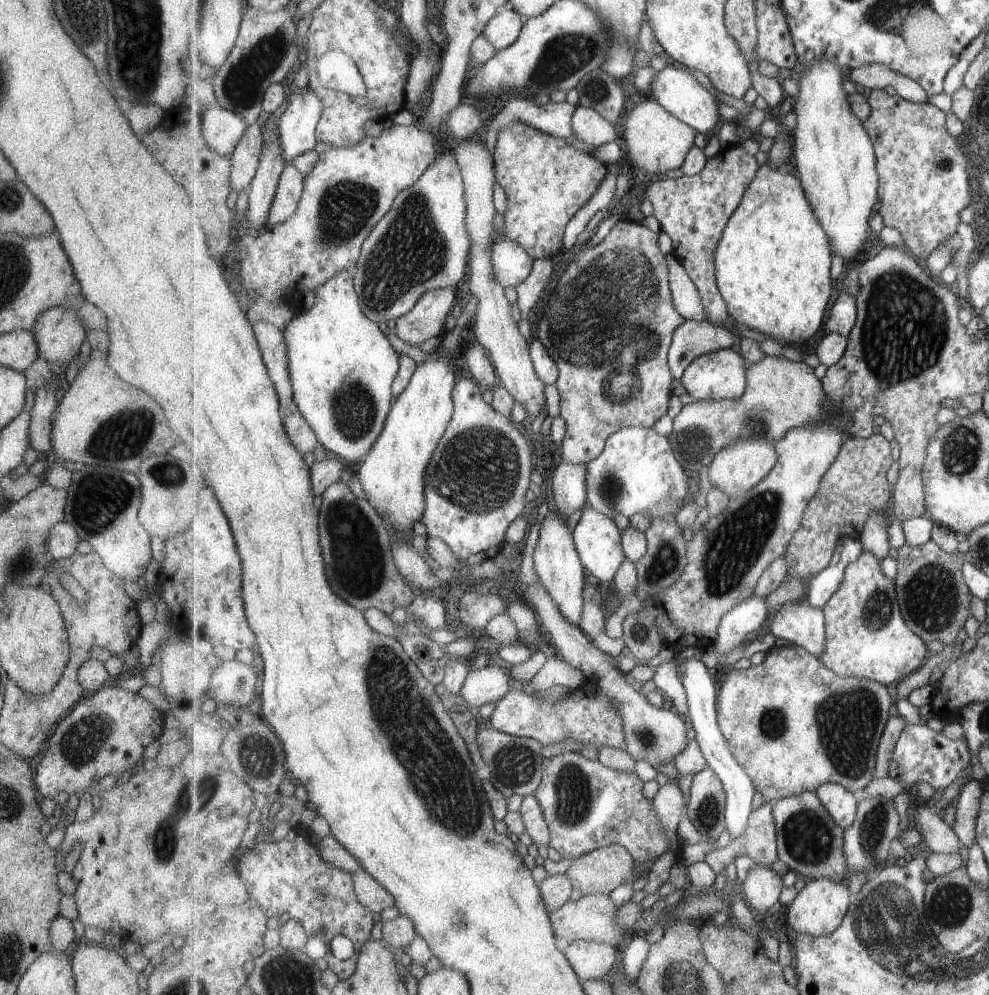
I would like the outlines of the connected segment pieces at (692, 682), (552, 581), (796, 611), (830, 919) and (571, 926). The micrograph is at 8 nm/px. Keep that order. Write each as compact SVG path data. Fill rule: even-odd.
M691 657L681 661L678 666L678 675L685 685L690 708L690 725L696 732L695 740L700 747L700 752L706 759L707 766L713 767L720 775L728 792L728 808L726 810L727 830L731 840L739 839L747 830L755 800L755 785L748 772L737 762L733 753L728 749L725 735L718 723L717 699L719 688L715 686L712 670L705 666L701 659Z
M560 513L557 516L549 514L546 517L545 515L540 528L540 538L533 556L533 569L539 578L539 582L555 599L557 606L559 606L559 611L564 614L564 617L570 623L579 627L583 620L584 606L587 601L583 598L583 590L585 590L585 566L582 563L575 544L574 532L570 529L567 518L563 518Z
M786 603L767 624L767 631L819 656L827 642L826 614L809 603Z
M821 877L807 880L806 885L798 892L792 904L786 909L786 923L797 932L812 937L826 937L836 932L844 921L852 905L853 892L845 883L833 882L833 879Z
M596 894L581 896L578 901L566 902L560 909L549 912L553 926L557 930L557 936L567 942L597 941L611 943L617 948L622 948L627 942L625 940L627 929L618 925L615 916L618 908L610 895Z

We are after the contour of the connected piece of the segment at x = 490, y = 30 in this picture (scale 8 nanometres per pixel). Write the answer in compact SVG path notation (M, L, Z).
M508 6L488 22L484 35L498 51L506 49L517 42L526 20L522 14Z

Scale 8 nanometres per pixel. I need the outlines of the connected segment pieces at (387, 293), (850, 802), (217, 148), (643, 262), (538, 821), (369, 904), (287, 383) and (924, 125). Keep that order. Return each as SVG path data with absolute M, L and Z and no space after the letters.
M451 146L448 151L440 153L429 165L429 168L424 172L424 175L414 182L410 187L402 190L395 198L392 204L393 208L387 212L387 216L377 224L377 230L373 230L373 234L367 238L365 246L363 246L363 254L361 254L361 262L359 262L359 270L357 270L357 276L354 280L356 283L356 291L360 294L361 306L364 309L364 313L367 318L372 319L373 322L387 322L388 320L396 321L398 318L404 317L408 312L411 312L415 305L420 301L420 298L428 293L430 290L444 289L447 287L455 287L455 284L459 284L465 274L469 273L470 266L470 251L472 250L472 238L470 237L470 232L468 231L468 222L466 218L468 217L468 206L465 198L465 185L464 185L464 174L462 173L460 164L458 163L458 158L456 157L455 150Z
M837 783L821 785L817 793L826 809L845 831L853 826L858 815L861 794L855 794Z
M214 103L202 116L204 139L217 154L223 156L232 156L248 126L248 122L235 111Z
M617 221L597 246L588 248L566 266L536 328L539 334L534 337L547 347L560 370L556 386L561 398L560 414L568 426L561 458L568 463L590 463L601 456L614 432L623 427L651 428L669 410L674 379L669 353L674 334L686 318L676 309L668 255L659 248L657 234L641 222Z
M536 792L524 798L522 807L518 810L523 815L526 832L535 844L551 847L552 834L546 821L543 807L537 800Z
M365 868L354 874L354 887L361 904L377 914L396 904L396 898Z
M265 321L256 322L254 329L257 340L260 342L265 364L276 384L281 410L289 415L289 412L293 412L293 406L297 406L297 404L294 401L286 336L277 326Z
M873 89L869 96L871 116L864 122L876 147L877 168L880 172L879 212L883 215L884 226L900 230L904 246L917 258L926 258L952 234L957 233L959 212L971 202L971 182L969 182L969 158L963 150L959 137L947 130L948 114L930 103L914 103L891 95L887 90Z

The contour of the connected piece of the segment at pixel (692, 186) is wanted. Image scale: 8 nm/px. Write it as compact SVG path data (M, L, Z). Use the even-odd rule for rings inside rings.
M741 142L737 145L731 145L727 150L721 151L711 157L705 169L701 174L695 176L684 175L675 180L667 177L659 177L648 190L643 194L653 204L653 214L660 220L663 232L665 232L672 240L672 252L683 263L687 272L698 286L698 292L701 293L703 306L705 307L708 320L720 327L727 324L729 320L728 302L722 295L720 286L717 280L716 267L716 250L720 244L724 230L728 226L733 213L744 200L744 194L747 192L749 185L757 176L760 170L757 164L757 158L754 155L747 154L745 148L741 148Z

